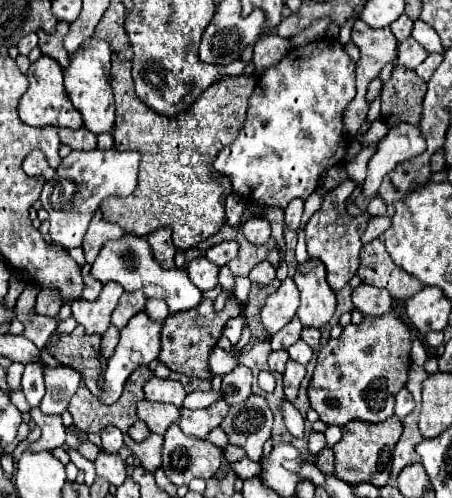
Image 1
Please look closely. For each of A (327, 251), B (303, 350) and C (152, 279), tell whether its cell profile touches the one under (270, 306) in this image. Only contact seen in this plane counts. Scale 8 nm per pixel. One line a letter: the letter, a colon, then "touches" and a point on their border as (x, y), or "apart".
A: apart
B: apart
C: apart

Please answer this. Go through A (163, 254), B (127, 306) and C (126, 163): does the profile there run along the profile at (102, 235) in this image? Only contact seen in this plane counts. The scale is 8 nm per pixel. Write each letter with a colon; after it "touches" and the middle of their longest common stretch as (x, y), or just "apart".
A: apart
B: apart
C: touches (88, 226)

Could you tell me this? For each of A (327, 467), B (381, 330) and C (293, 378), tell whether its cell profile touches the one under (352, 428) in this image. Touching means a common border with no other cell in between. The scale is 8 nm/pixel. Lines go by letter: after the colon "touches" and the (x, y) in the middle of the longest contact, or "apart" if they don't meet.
A: touches (334, 460)
B: touches (368, 421)
C: apart

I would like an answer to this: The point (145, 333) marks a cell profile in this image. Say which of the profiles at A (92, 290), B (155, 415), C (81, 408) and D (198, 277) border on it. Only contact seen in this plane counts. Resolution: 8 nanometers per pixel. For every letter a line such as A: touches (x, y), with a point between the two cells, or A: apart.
A: apart
B: apart
C: touches (123, 388)
D: apart

